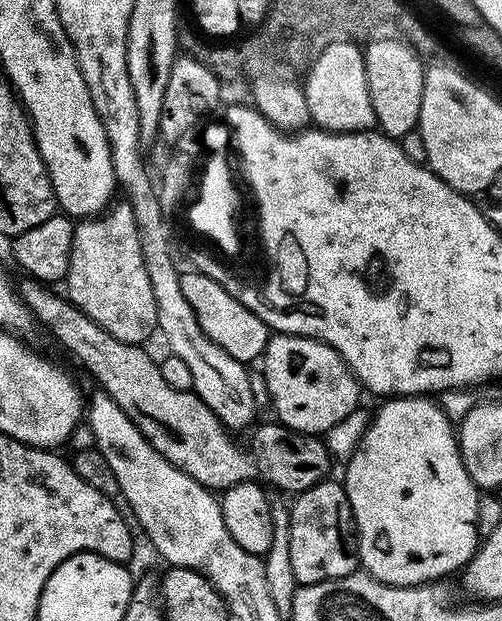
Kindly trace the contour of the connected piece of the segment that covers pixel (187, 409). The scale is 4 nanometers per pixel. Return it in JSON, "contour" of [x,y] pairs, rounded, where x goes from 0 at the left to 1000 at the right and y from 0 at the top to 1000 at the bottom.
{"contour":[[[46,448],[46,452],[36,452],[34,469],[38,478],[50,486],[50,493],[58,493],[72,517],[84,527],[88,522],[102,533],[104,544],[137,572],[151,573],[165,585],[167,596],[197,617],[191,620],[211,631],[217,641],[225,641],[225,647],[233,647],[233,654],[241,654],[241,660],[249,660],[249,667],[261,675],[265,686],[273,686],[273,692],[281,692],[285,704],[339,747],[353,750],[369,763],[376,763],[394,779],[404,779],[422,789],[450,789],[474,779],[506,775],[508,765],[516,765],[526,767],[544,784],[558,786],[564,792],[594,795],[616,789],[627,779],[637,779],[641,773],[653,771],[657,760],[651,758],[657,757],[659,747],[663,749],[663,736],[651,726],[649,713],[633,700],[594,696],[554,680],[524,684],[518,681],[498,697],[498,700],[502,699],[500,721],[490,721],[488,717],[474,715],[460,704],[466,700],[436,678],[432,667],[424,667],[424,660],[416,660],[416,654],[408,654],[408,647],[400,647],[400,641],[388,636],[386,630],[345,628],[345,622],[331,618],[329,609],[321,609],[321,596],[311,575],[301,575],[291,567],[291,559],[251,554],[225,544],[225,538],[217,538],[217,531],[193,525],[193,519],[185,519],[185,512],[171,509],[151,490],[141,488],[131,475],[118,472],[116,477],[108,462],[84,457],[80,451]]]}

